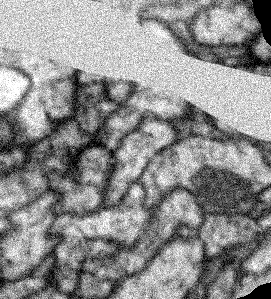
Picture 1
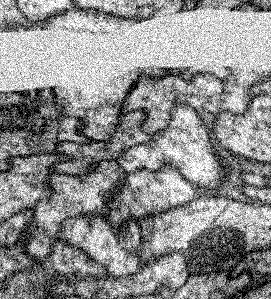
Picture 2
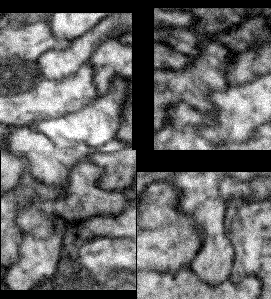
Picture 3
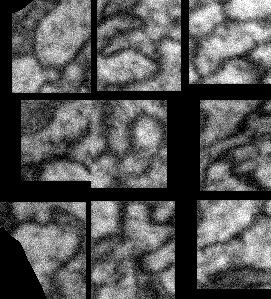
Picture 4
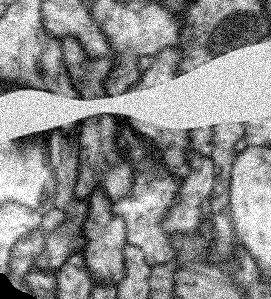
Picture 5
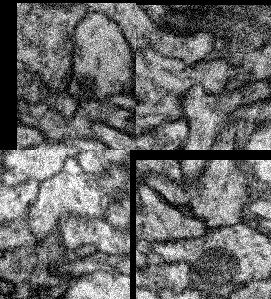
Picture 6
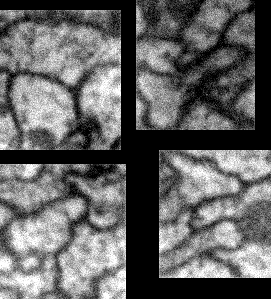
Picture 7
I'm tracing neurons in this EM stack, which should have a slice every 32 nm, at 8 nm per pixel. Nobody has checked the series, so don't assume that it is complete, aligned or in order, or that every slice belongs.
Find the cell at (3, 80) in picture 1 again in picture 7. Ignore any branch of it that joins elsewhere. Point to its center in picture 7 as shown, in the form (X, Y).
(48, 116)

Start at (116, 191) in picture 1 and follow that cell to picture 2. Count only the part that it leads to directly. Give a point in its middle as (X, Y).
(150, 190)

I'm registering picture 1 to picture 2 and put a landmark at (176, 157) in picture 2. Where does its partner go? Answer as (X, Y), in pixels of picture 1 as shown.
(157, 108)

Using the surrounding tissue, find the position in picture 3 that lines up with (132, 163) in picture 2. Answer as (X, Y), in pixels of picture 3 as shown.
(113, 149)

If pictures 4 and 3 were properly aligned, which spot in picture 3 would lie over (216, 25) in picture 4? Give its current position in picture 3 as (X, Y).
(253, 38)

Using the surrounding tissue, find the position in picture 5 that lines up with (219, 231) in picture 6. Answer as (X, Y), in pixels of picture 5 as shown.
(191, 32)

